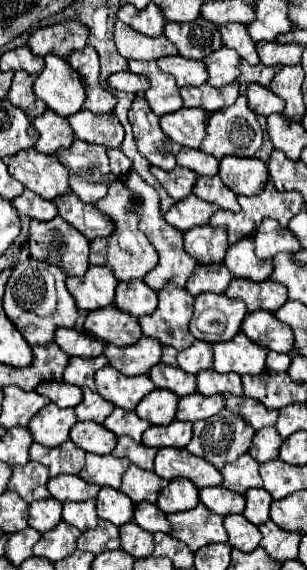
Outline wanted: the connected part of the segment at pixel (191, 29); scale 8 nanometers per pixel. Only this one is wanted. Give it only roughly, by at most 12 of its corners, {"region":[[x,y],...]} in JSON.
{"region":[[202,17],[166,23],[164,35],[188,59],[222,47],[216,25]]}

